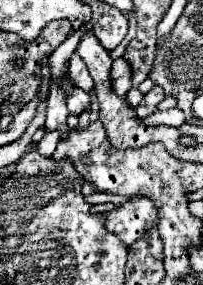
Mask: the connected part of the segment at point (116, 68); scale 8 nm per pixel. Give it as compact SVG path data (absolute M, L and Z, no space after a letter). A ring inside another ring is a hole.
M119 58L111 66L111 86L119 96L125 96L131 88L131 68L125 58Z

